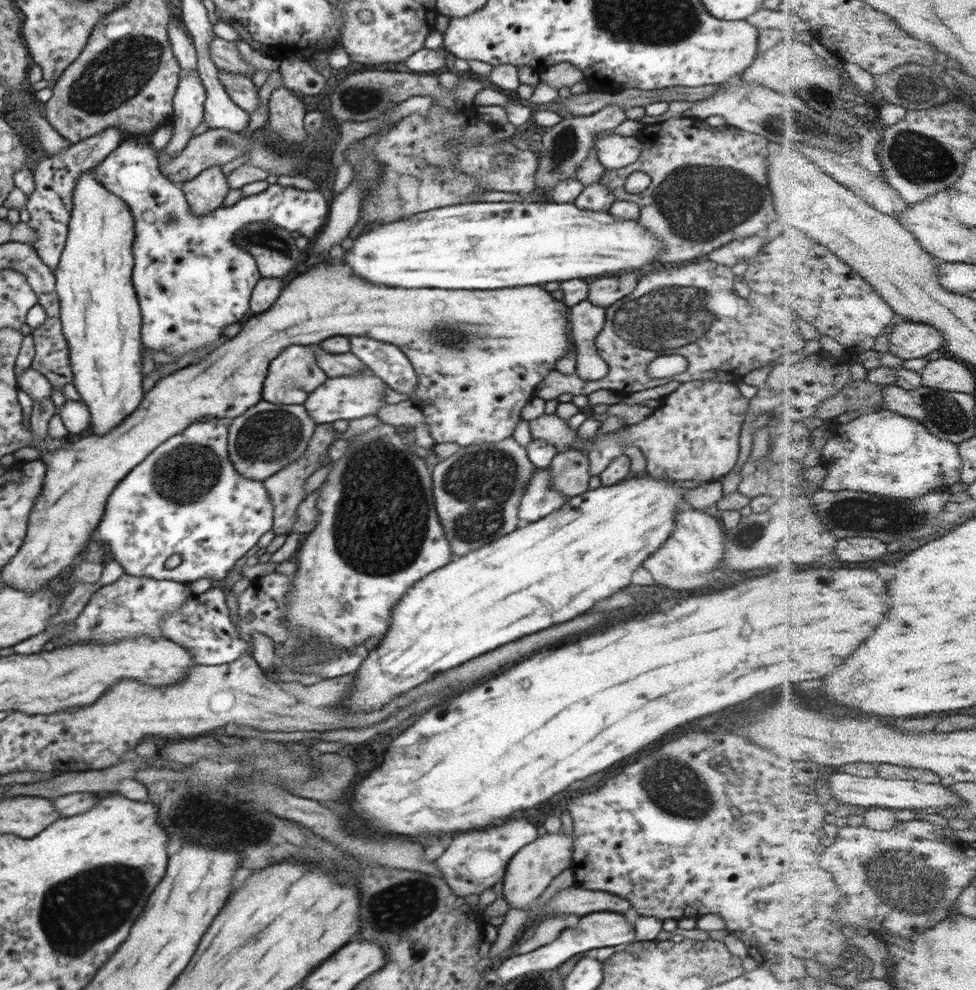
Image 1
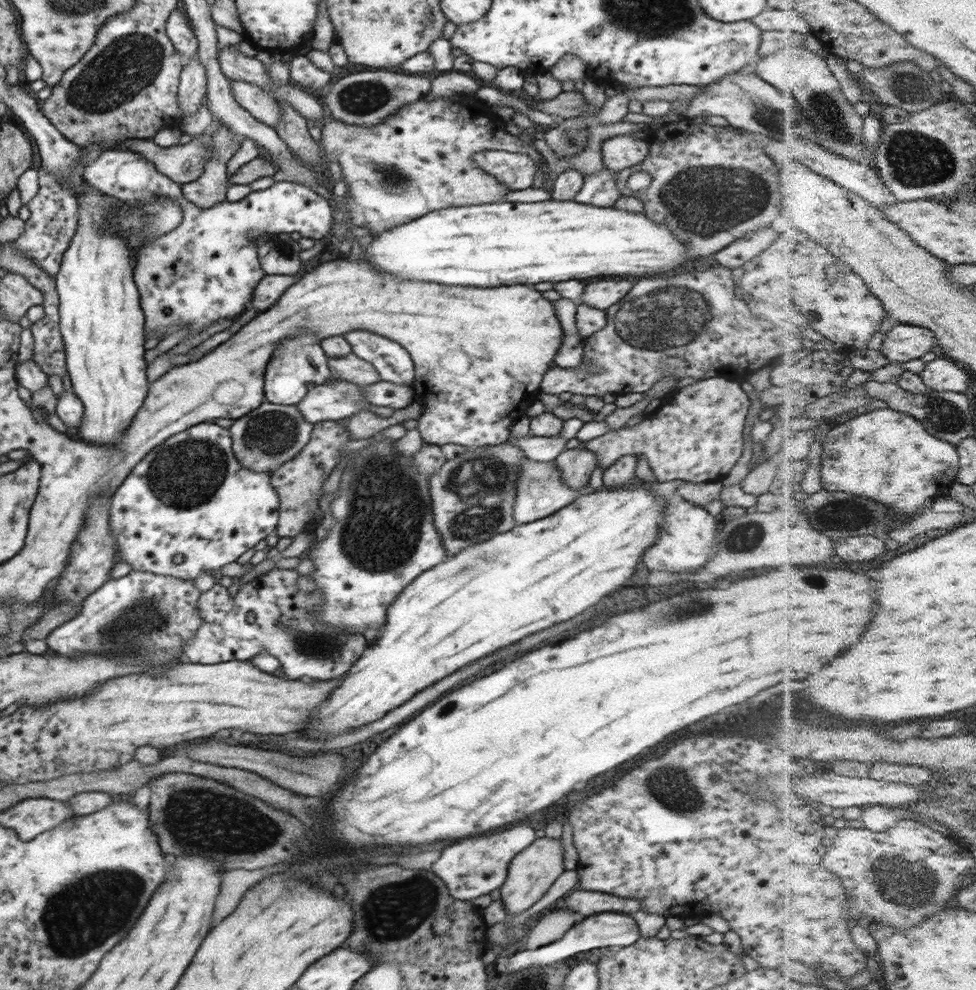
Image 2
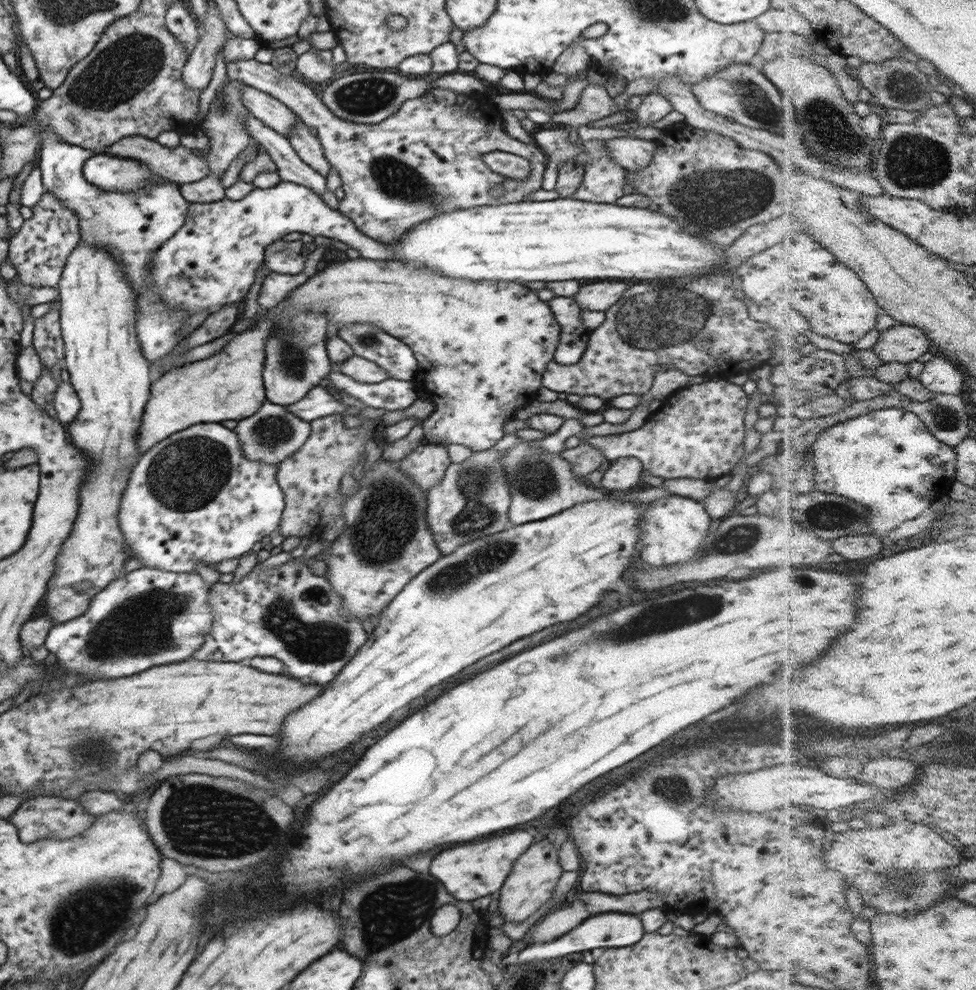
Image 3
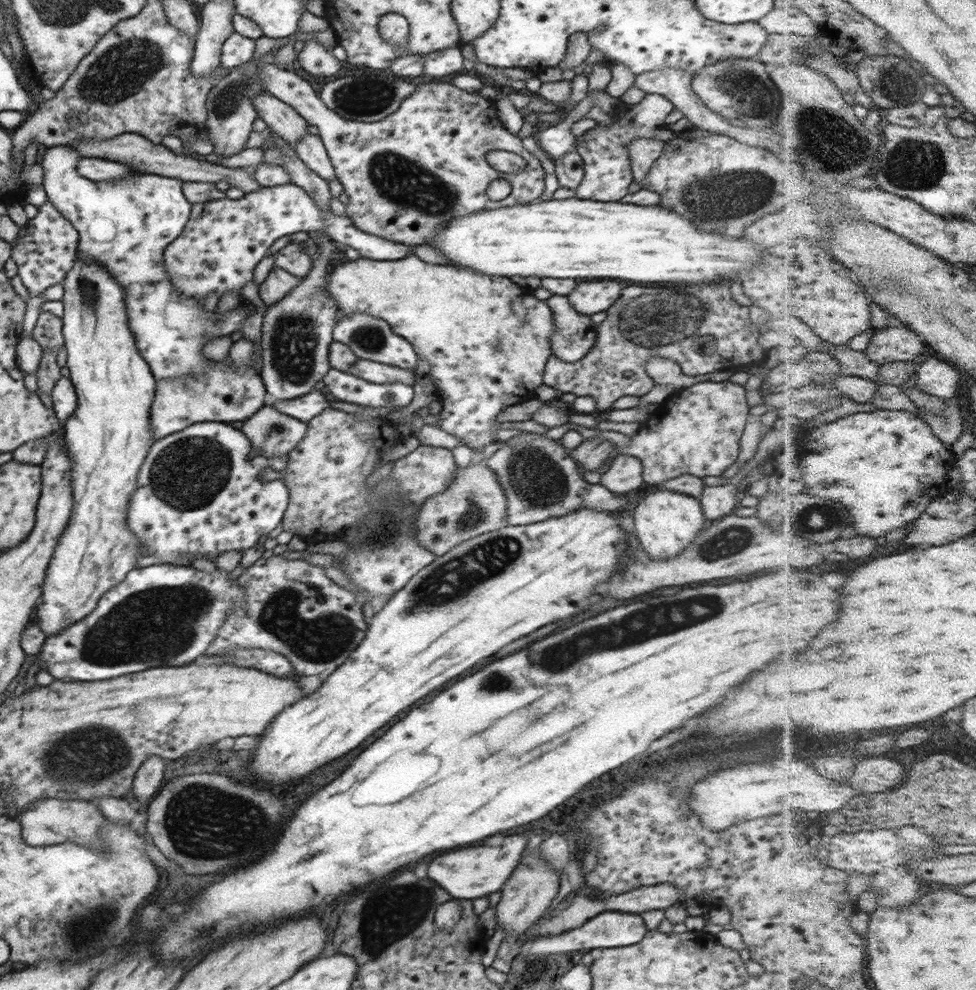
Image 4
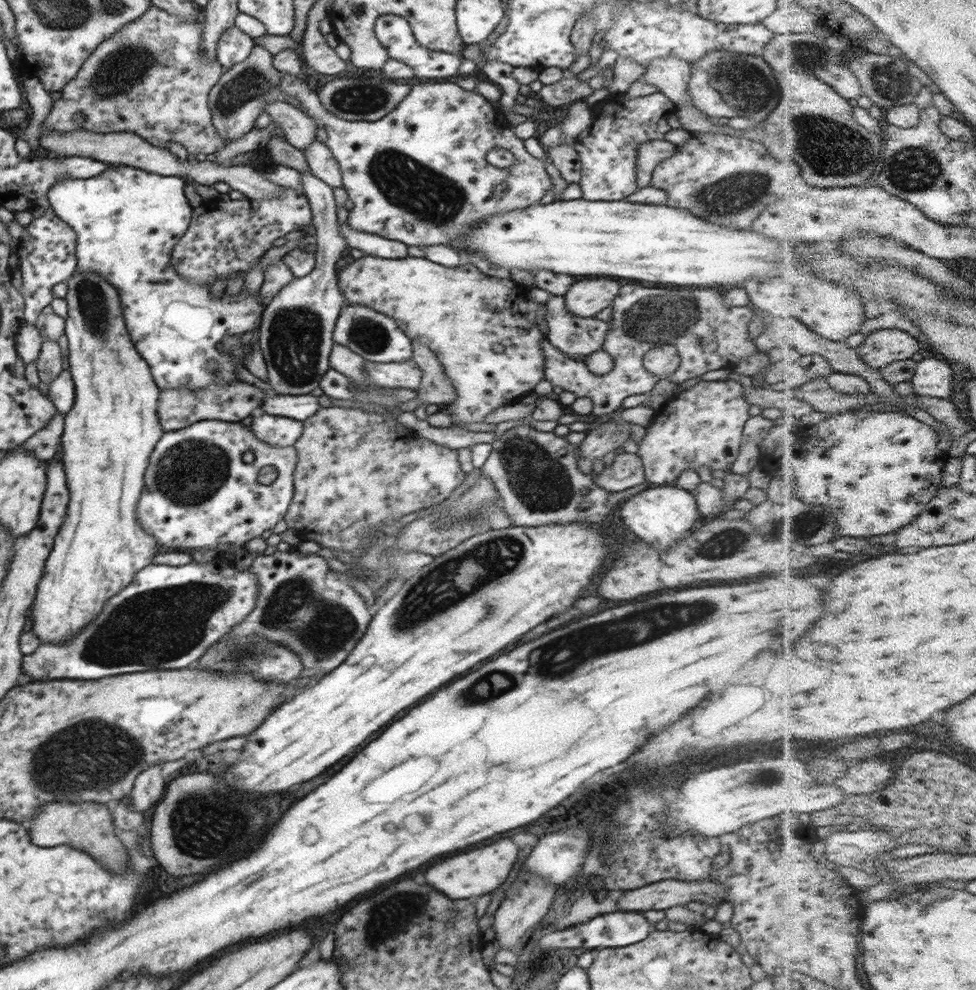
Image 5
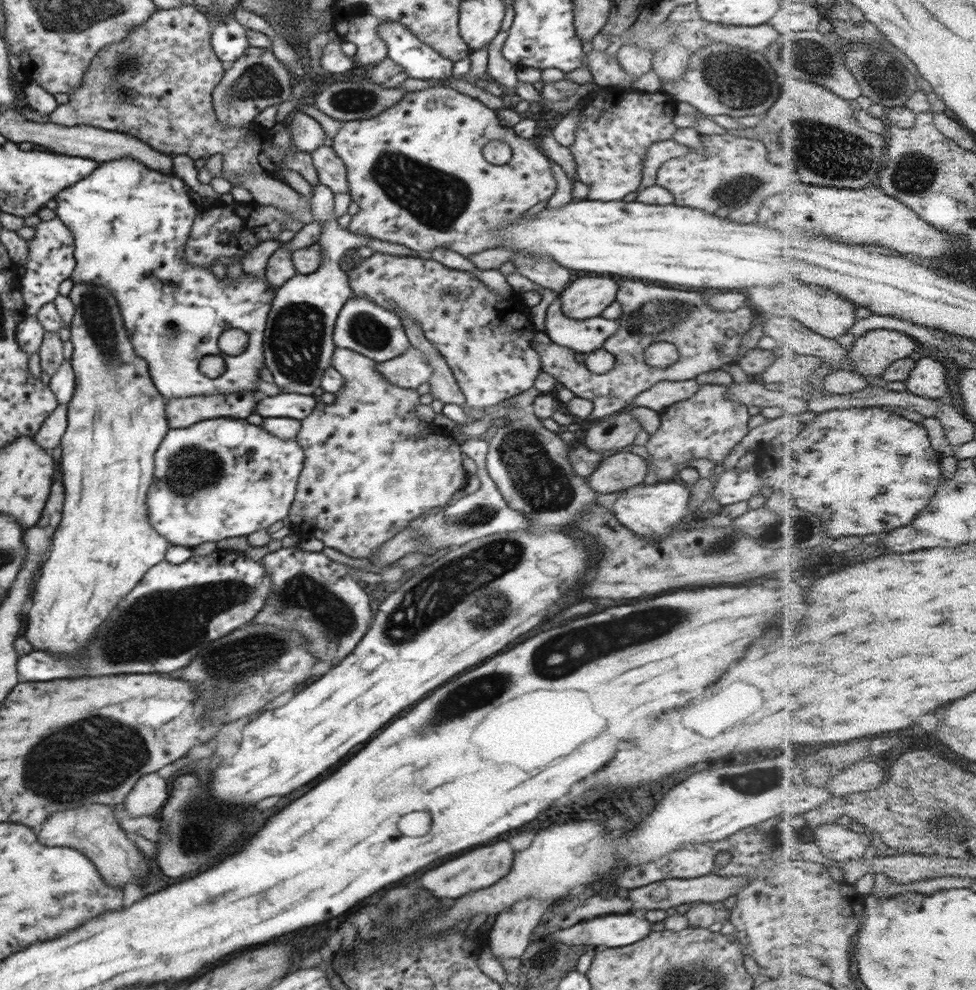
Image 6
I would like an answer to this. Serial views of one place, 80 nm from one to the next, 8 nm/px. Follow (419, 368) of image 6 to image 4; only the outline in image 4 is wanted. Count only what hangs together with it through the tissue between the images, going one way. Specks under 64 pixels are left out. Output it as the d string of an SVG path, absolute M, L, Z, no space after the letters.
M359 359L349 370L352 375L377 385L399 382L413 386L418 379L414 370L388 366L366 359Z

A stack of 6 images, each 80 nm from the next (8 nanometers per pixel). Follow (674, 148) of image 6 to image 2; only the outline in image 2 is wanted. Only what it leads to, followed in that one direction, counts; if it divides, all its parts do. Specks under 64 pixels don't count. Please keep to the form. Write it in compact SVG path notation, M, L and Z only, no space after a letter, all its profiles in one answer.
M620 133L604 141L601 159L604 167L621 171L646 160L649 150L650 146L645 141Z

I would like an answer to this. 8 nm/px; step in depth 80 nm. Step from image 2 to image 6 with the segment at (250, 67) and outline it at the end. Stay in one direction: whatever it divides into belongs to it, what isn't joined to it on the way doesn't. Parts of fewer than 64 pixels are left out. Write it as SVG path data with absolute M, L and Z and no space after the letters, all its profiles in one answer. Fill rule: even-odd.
M437 85L423 90L406 92L400 102L384 110L382 114L366 120L343 121L342 126L333 138L334 146L331 148L346 165L349 195L354 202L358 203L359 211L351 216L347 229L353 234L365 234L383 241L406 245L412 250L436 250L438 248L450 248L459 252L466 258L488 248L499 248L501 240L499 234L513 225L527 210L536 206L541 200L548 200L554 194L557 187L553 175L553 162L539 148L533 145L533 140L518 137L513 127L502 126L494 109L486 107L481 101L472 96L460 93L450 86ZM492 141L502 141L508 144L512 150L511 161L504 166L490 164L483 155L484 147Z

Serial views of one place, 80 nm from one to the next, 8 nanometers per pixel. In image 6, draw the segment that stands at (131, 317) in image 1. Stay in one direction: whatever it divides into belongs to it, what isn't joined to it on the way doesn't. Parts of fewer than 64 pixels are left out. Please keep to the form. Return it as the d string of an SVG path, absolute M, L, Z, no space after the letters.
M73 283L73 287L69 292L68 298L72 300L75 306L75 312L70 324L70 342L72 342L73 353L71 357L71 365L75 372L75 391L72 400L67 404L67 427L61 440L61 464L62 482L65 490L65 500L63 505L63 513L58 528L54 531L52 544L52 552L48 552L50 556L46 556L46 564L42 566L42 576L36 582L36 592L34 592L34 606L28 608L24 614L24 629L22 634L27 638L32 648L36 650L60 655L61 657L81 657L87 644L91 644L93 636L97 633L97 628L105 623L113 610L117 609L117 602L130 592L141 581L144 573L160 561L165 560L165 552L170 544L162 535L153 529L149 523L149 508L146 507L146 497L154 482L154 461L156 448L161 445L162 439L170 430L165 411L165 398L159 393L155 387L152 377L149 373L148 363L139 357L133 349L129 334L124 326L123 316L121 315L121 307L115 300L115 296L104 285L96 283Z

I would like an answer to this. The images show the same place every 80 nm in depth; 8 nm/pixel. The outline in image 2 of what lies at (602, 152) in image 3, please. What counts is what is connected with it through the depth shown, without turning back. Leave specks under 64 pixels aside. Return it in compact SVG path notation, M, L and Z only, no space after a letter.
M603 167L584 177L582 188L573 200L586 205L613 207L621 196L615 182L616 173L617 171Z

